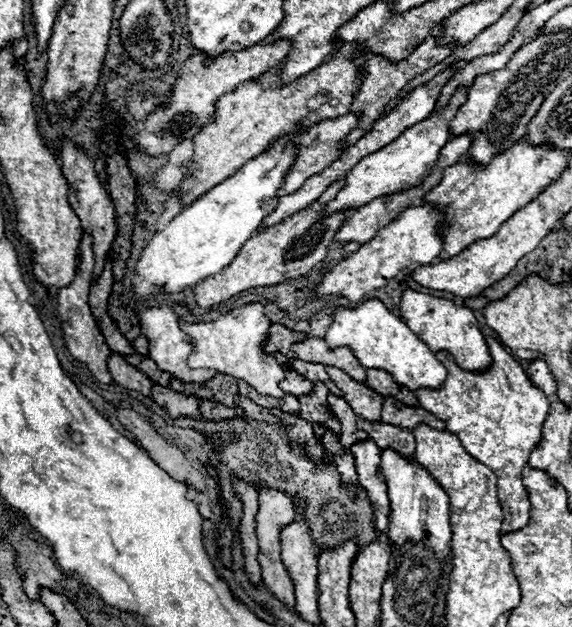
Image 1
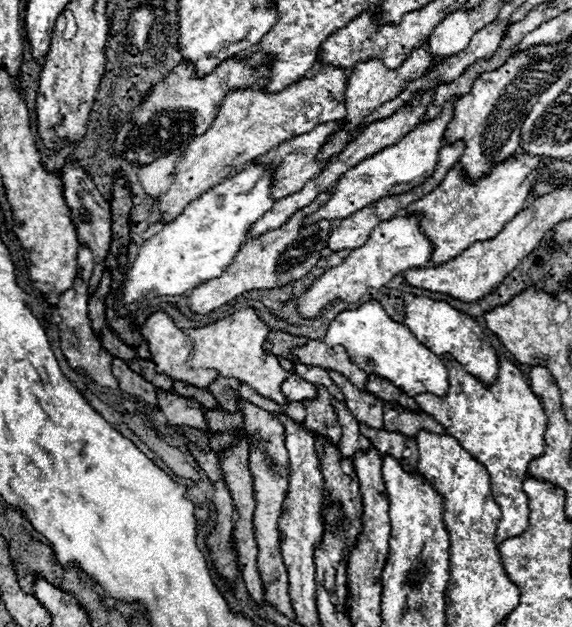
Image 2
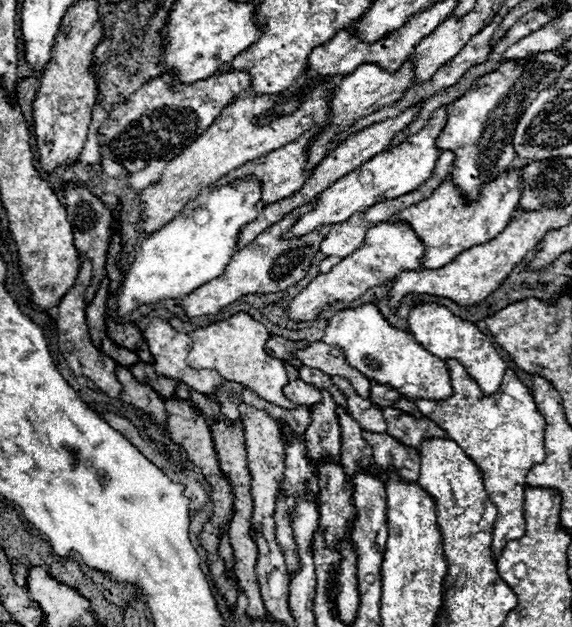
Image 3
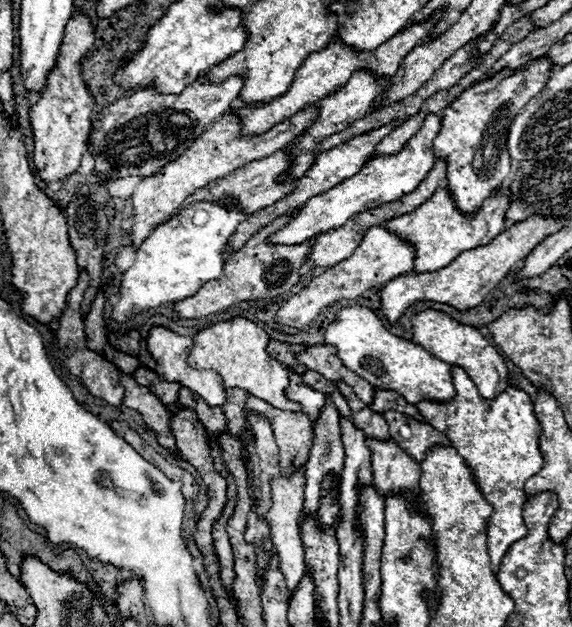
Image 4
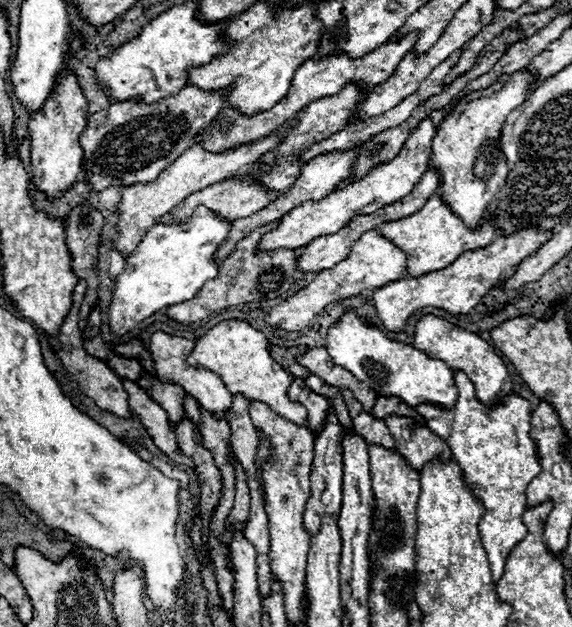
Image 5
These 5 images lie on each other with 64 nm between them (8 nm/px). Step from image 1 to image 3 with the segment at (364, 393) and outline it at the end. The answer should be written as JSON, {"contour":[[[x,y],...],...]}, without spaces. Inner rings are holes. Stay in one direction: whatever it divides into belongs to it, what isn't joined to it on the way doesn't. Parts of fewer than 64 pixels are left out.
{"contour":[[[332,376],[332,382],[342,390],[342,394],[348,400],[348,414],[364,428],[364,430],[374,430],[374,432],[386,432],[386,420],[382,416],[382,410],[370,400],[362,398],[356,394],[356,390],[346,382],[346,378]]]}

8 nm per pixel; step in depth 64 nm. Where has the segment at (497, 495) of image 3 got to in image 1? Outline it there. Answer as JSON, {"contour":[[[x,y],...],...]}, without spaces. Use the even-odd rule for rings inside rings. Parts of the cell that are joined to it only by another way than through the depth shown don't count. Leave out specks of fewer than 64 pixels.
{"contour":[[[486,336],[492,364],[482,372],[468,372],[460,368],[448,352],[436,352],[436,358],[446,366],[448,378],[438,390],[418,388],[416,398],[424,410],[430,410],[436,418],[442,418],[448,432],[454,432],[462,446],[480,464],[488,466],[498,476],[498,500],[504,510],[502,532],[520,530],[528,524],[530,502],[528,492],[520,480],[524,466],[528,464],[532,448],[540,442],[542,422],[548,416],[548,400],[538,390],[524,368],[504,350],[500,342]]]}

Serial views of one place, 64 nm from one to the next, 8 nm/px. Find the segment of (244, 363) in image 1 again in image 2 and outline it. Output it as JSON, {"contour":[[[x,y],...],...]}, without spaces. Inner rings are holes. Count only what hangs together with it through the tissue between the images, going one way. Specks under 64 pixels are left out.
{"contour":[[[242,308],[214,324],[202,328],[188,328],[184,332],[190,336],[190,342],[194,344],[188,356],[190,368],[214,368],[222,376],[246,382],[258,394],[272,398],[278,404],[286,404],[286,396],[282,394],[280,384],[286,380],[288,372],[278,364],[276,356],[264,352],[264,340],[270,328],[260,320],[254,308]]]}

